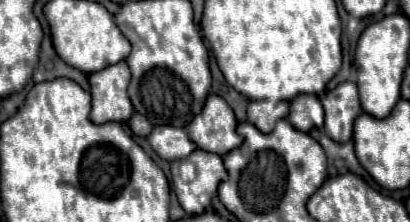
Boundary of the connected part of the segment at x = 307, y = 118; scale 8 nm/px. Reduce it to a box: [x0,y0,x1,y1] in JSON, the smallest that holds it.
[290,94,324,132]

